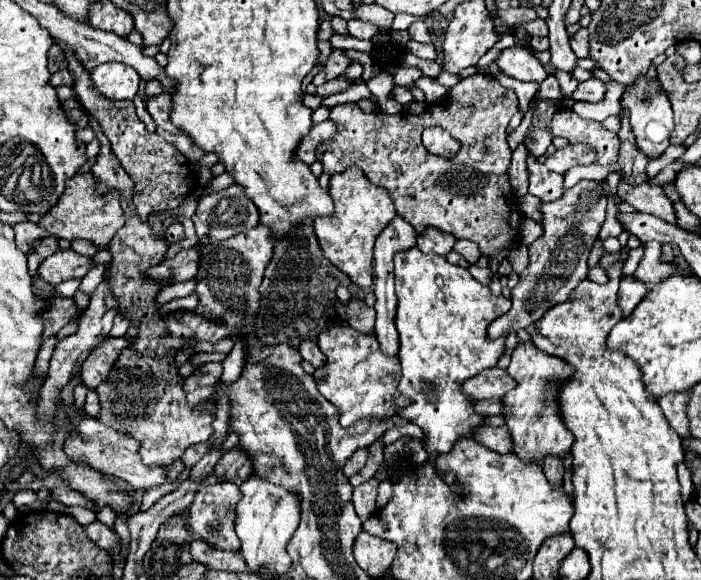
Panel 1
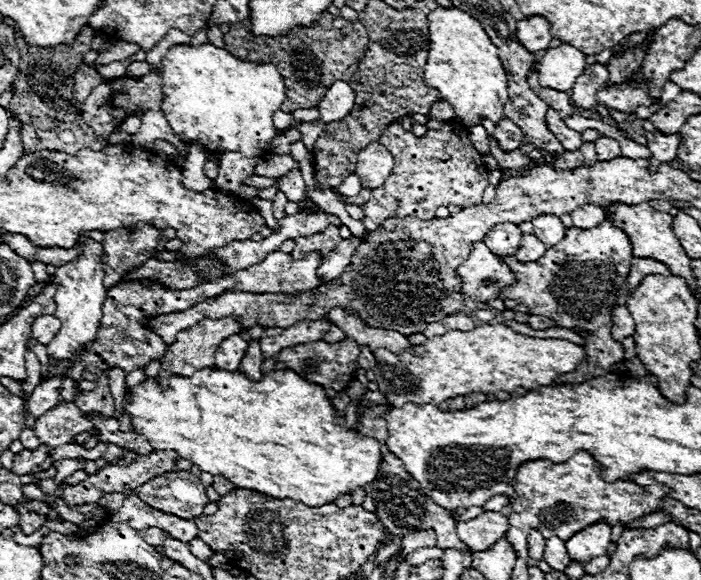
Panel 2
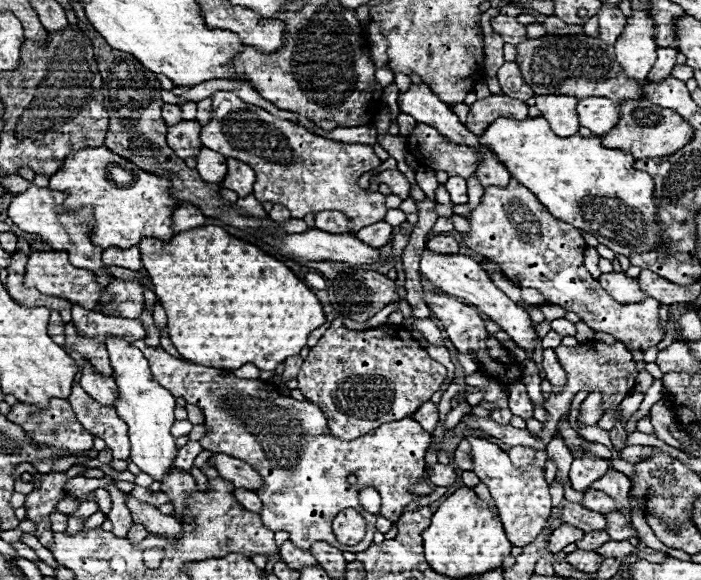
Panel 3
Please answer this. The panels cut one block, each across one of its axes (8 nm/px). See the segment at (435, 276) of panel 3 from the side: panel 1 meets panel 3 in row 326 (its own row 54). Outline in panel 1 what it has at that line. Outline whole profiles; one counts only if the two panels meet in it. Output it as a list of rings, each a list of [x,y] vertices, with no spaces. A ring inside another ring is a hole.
[[[512,46],[508,50],[504,50],[498,58],[496,58],[496,66],[520,80],[520,82],[536,82],[536,84],[542,84],[546,80],[546,70],[544,66],[538,62],[538,58],[534,56],[534,52],[530,52],[528,48],[522,48],[522,46]]]

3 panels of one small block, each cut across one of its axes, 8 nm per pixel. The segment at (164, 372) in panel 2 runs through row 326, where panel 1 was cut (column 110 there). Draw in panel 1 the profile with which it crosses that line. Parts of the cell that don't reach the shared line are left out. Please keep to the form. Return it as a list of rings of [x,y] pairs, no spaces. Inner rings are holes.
[[[92,172],[74,174],[68,178],[66,192],[60,196],[58,204],[40,220],[40,226],[44,226],[50,234],[64,240],[76,240],[84,238],[94,242],[98,248],[104,248],[118,228],[126,224],[124,212],[120,208],[120,192],[108,192],[104,196],[96,196],[96,178]]]

